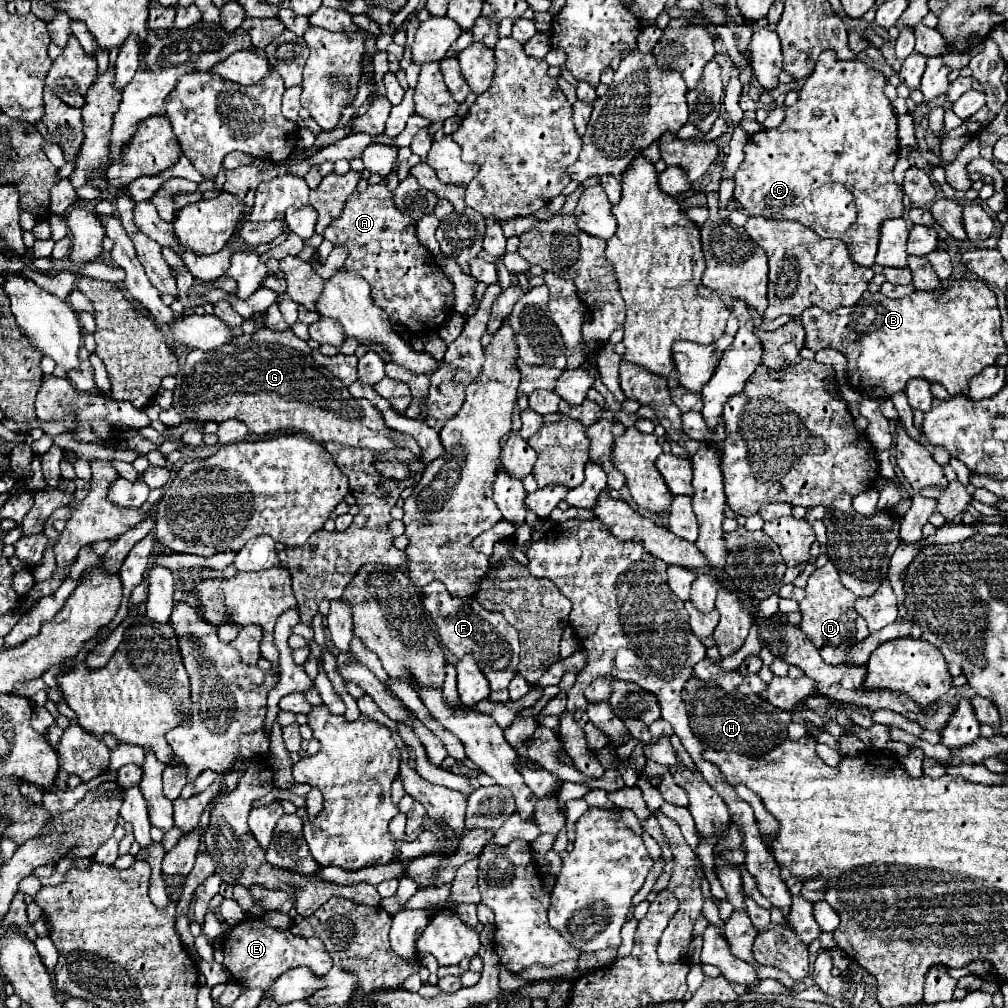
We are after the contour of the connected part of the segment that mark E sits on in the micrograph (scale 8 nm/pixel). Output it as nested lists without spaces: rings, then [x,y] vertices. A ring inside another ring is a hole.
[[[246,919],[232,927],[224,937],[222,951],[224,967],[230,971],[234,981],[238,981],[244,989],[250,987],[266,989],[272,979],[294,967],[308,967],[316,977],[322,977],[332,967],[332,959],[326,953],[320,939],[304,939],[284,929],[264,927],[260,925],[260,919]]]

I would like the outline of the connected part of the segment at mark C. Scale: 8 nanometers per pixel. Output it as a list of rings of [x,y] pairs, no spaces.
[[[828,49],[824,53],[820,53],[818,61],[816,61],[816,69],[814,73],[806,79],[804,87],[800,89],[800,97],[798,101],[786,109],[786,117],[782,121],[780,127],[776,129],[760,129],[758,133],[750,135],[746,147],[744,147],[744,161],[740,165],[740,169],[734,175],[734,199],[740,201],[740,205],[746,209],[748,215],[762,215],[766,219],[788,219],[788,221],[798,221],[810,229],[820,231],[824,237],[836,237],[840,241],[844,241],[854,257],[854,261],[858,265],[864,267],[872,267],[874,265],[874,257],[876,257],[876,249],[878,249],[878,229],[880,223],[884,219],[894,219],[894,217],[902,217],[904,213],[904,205],[902,205],[902,191],[900,187],[894,183],[892,177],[892,167],[896,163],[896,151],[900,149],[898,145],[898,135],[896,135],[896,113],[894,107],[890,105],[888,97],[884,95],[884,87],[886,87],[886,77],[882,71],[862,63],[862,61],[840,61],[836,57],[836,51]]]

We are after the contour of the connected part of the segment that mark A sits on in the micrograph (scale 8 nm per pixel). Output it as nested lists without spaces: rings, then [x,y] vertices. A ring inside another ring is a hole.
[[[378,183],[378,185],[370,185],[364,193],[352,193],[352,197],[348,197],[348,201],[344,205],[342,215],[336,221],[332,221],[332,225],[328,225],[328,229],[324,231],[324,239],[332,241],[334,247],[348,249],[348,257],[346,257],[342,269],[346,273],[364,277],[372,287],[374,301],[382,309],[386,309],[386,313],[390,315],[390,321],[408,327],[410,333],[414,333],[414,335],[432,333],[454,311],[454,283],[436,265],[434,255],[418,243],[416,221],[412,217],[408,217],[406,213],[400,213],[394,207],[386,185]]]

